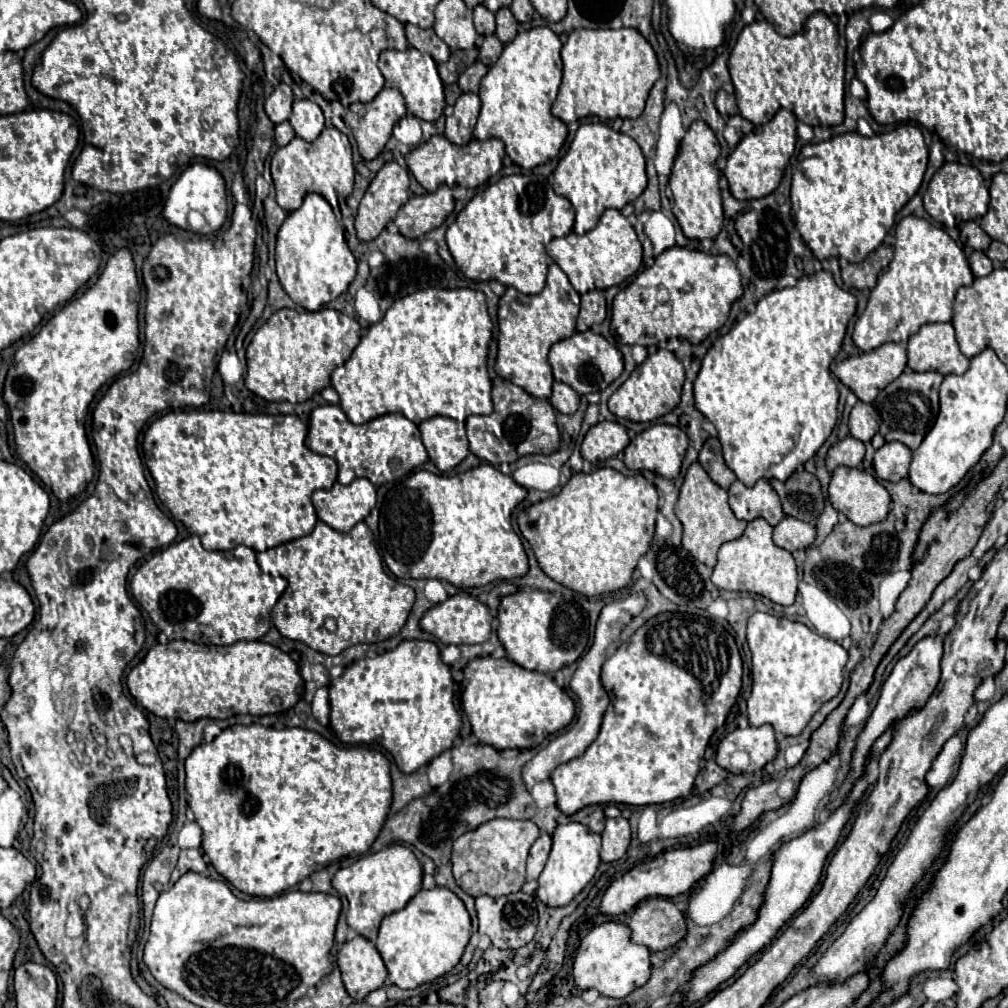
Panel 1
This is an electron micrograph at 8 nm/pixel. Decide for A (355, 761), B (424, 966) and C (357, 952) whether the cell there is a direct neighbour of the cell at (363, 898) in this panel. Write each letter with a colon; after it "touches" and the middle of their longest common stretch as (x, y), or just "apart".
A: touches (360, 856)
B: touches (395, 911)
C: touches (366, 938)

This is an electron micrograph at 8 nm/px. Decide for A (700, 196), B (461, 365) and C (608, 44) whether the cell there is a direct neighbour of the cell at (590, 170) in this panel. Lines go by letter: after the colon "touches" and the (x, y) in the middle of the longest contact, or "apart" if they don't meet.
A: apart
B: apart
C: touches (594, 118)

